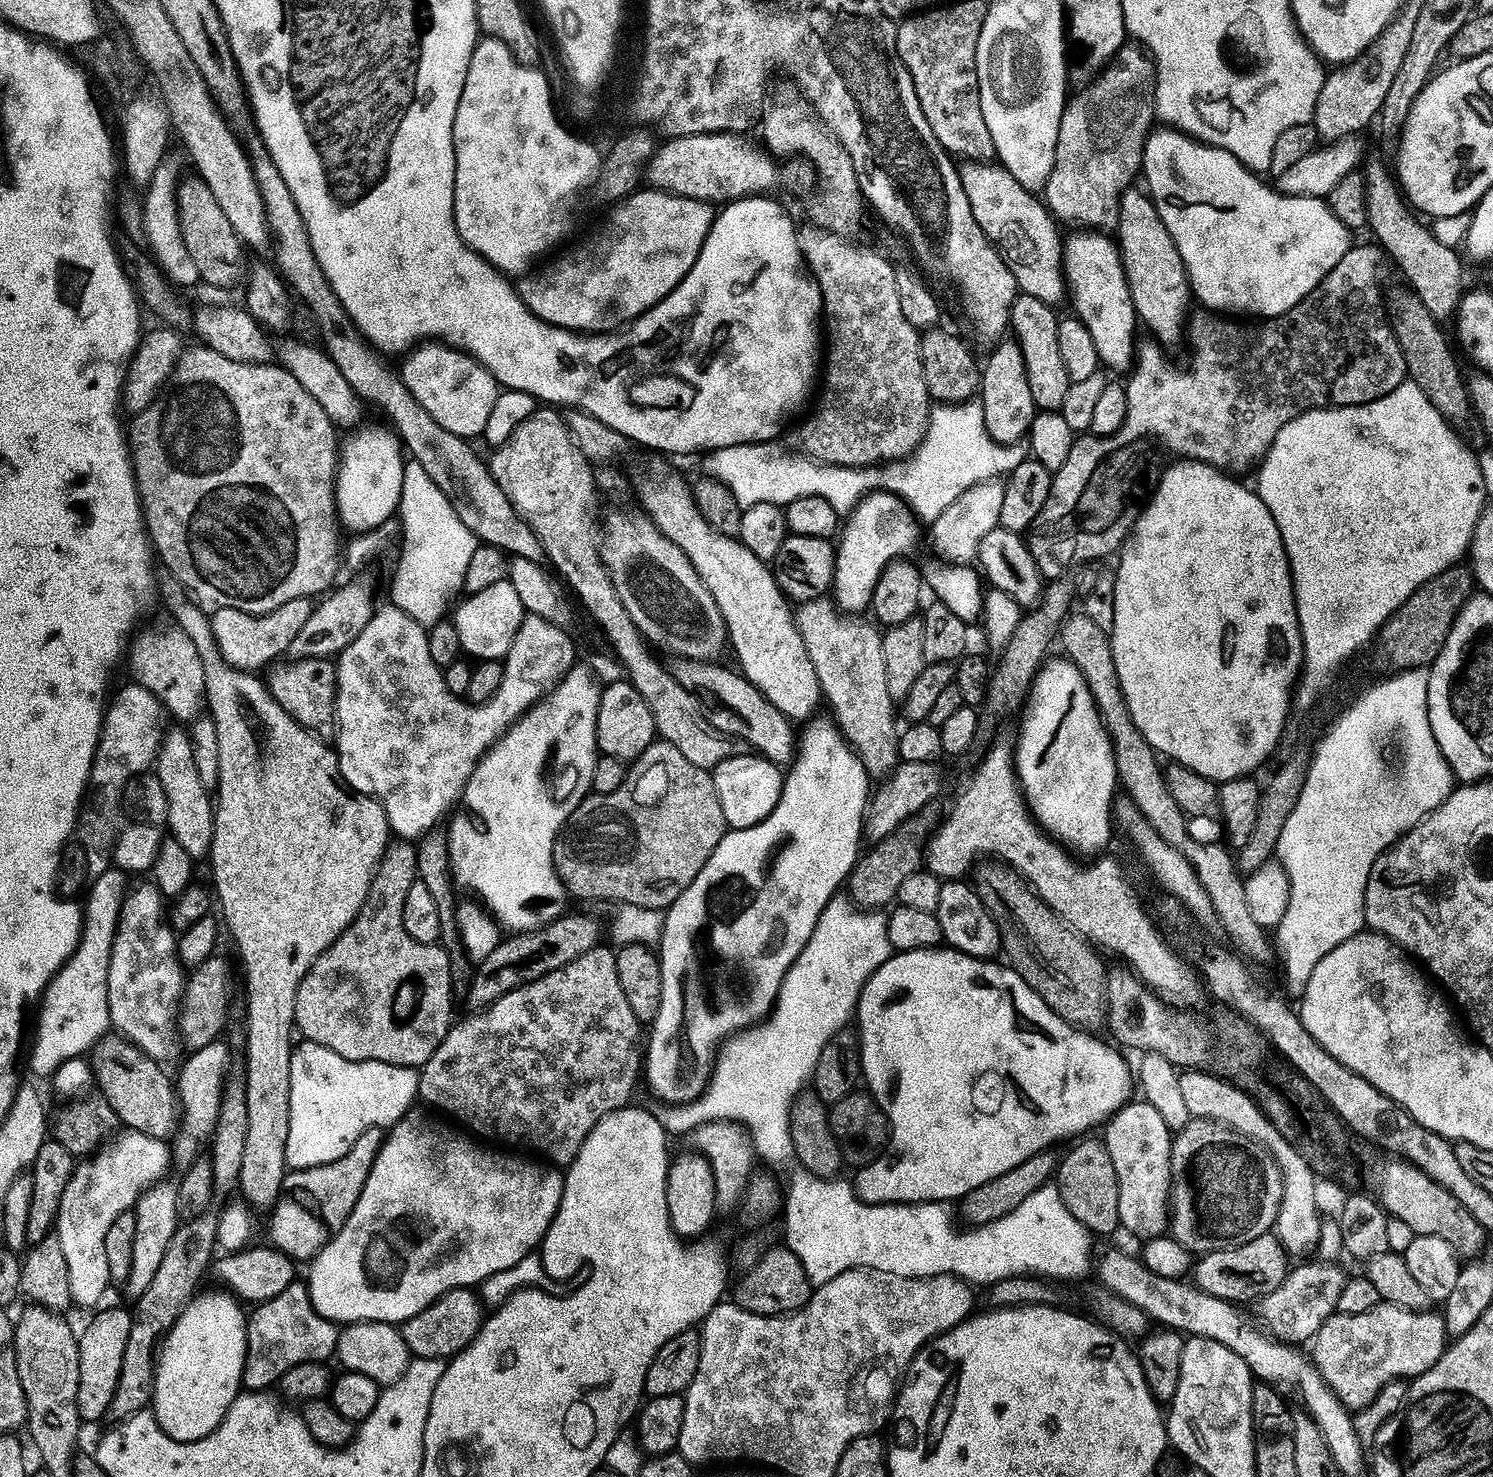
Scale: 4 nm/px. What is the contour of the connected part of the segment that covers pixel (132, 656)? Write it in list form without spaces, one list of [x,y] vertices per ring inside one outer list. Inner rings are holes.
[[[170,628],[164,632],[142,632],[133,639],[128,652],[133,681],[155,695],[167,713],[178,718],[179,723],[193,723],[201,715],[206,698],[205,671],[194,642],[177,628]]]

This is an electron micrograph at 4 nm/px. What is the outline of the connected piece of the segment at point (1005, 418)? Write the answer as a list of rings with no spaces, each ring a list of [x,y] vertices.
[[[1001,339],[993,348],[996,349],[989,354],[988,361],[982,364],[978,403],[984,411],[986,430],[992,440],[998,444],[1020,444],[1027,437],[1028,427],[1038,411],[1026,378],[1026,362],[1015,339]]]

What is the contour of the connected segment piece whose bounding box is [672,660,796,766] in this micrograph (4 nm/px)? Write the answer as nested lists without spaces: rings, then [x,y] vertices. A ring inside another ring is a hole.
[[[699,660],[677,661],[672,670],[677,682],[691,692],[710,690],[711,694],[724,704],[746,704],[747,732],[752,738],[764,738],[763,753],[772,756],[773,763],[778,766],[789,765],[796,753],[796,730],[787,716],[784,716],[770,703],[737,669],[730,669],[718,662]]]

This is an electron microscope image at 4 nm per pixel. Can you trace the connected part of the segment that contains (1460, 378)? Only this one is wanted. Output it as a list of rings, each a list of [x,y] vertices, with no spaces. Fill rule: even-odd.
[[[1401,286],[1396,293],[1386,300],[1388,318],[1392,322],[1399,345],[1408,362],[1408,376],[1426,394],[1428,401],[1442,414],[1442,418],[1453,426],[1459,426],[1470,420],[1470,405],[1468,403],[1468,385],[1465,373],[1460,373],[1460,364],[1448,345],[1448,336],[1441,325],[1416,299],[1416,293]]]

